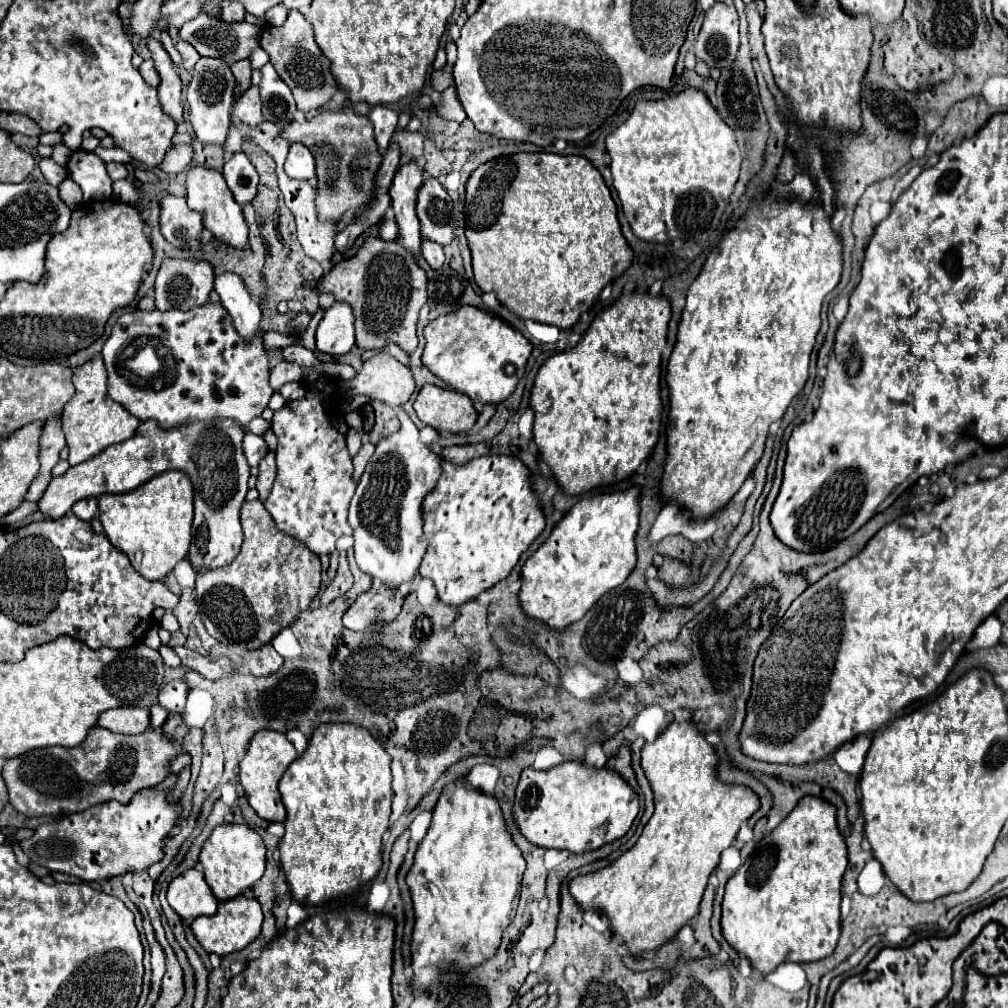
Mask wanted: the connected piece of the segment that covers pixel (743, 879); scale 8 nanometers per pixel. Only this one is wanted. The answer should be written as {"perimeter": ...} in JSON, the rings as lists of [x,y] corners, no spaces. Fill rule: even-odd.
{"perimeter":[[[803,797],[779,827],[759,841],[755,853],[751,853],[745,865],[727,881],[721,903],[723,937],[739,955],[747,957],[751,967],[761,975],[773,973],[777,965],[785,961],[809,963],[825,959],[835,951],[841,931],[839,903],[845,867],[847,847],[837,831],[835,807],[819,797]]]}

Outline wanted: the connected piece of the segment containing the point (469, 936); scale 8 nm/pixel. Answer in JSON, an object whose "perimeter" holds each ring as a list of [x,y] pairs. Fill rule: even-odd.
{"perimeter":[[[465,779],[447,785],[435,805],[431,827],[425,839],[419,843],[415,863],[407,873],[407,885],[415,911],[415,925],[411,933],[413,989],[425,987],[427,993],[441,995],[443,991],[451,989],[451,983],[461,981],[471,967],[481,965],[497,953],[501,935],[513,917],[523,871],[525,859],[505,829],[501,807],[495,797],[467,789]]]}

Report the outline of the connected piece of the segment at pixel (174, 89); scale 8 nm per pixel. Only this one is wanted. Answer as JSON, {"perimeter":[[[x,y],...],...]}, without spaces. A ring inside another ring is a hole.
{"perimeter":[[[155,37],[147,39],[147,47],[155,61],[155,69],[161,77],[161,83],[157,87],[159,103],[161,103],[163,111],[179,125],[179,123],[183,123],[183,107],[181,107],[181,79],[177,75],[177,69],[173,65],[169,53],[163,49],[163,45]]]}

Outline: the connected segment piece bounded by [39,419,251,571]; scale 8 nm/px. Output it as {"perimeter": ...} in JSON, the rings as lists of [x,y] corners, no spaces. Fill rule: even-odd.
{"perimeter":[[[143,421],[137,433],[123,441],[109,445],[91,461],[69,467],[65,475],[51,479],[45,495],[39,501],[39,511],[49,519],[67,515],[75,501],[87,497],[101,497],[105,493],[127,493],[147,483],[163,471],[183,471],[189,475],[195,491],[193,541],[189,559],[193,569],[217,569],[229,565],[239,553],[243,531],[239,523],[239,509],[249,491],[249,463],[243,455],[243,427],[237,421],[195,421],[195,425],[179,425],[179,429],[161,429],[157,421]]]}

